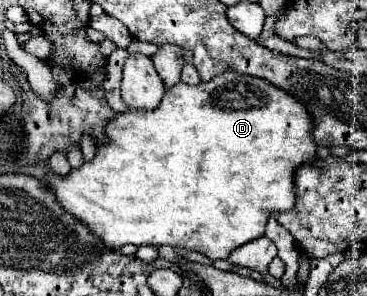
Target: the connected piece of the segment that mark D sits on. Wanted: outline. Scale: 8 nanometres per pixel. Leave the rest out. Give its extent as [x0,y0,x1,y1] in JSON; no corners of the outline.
[45,71,317,261]

